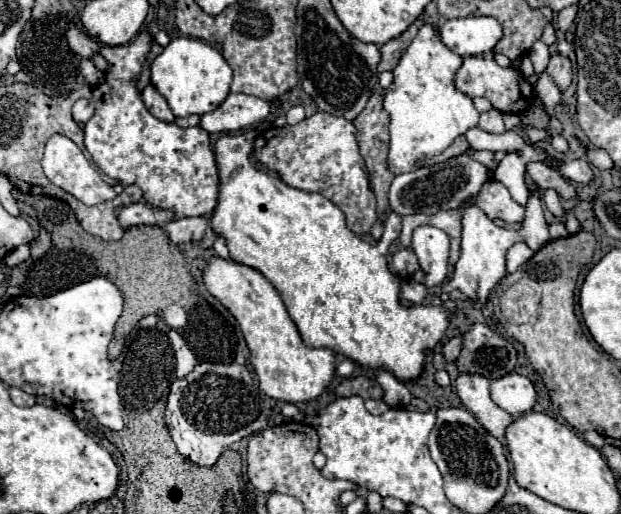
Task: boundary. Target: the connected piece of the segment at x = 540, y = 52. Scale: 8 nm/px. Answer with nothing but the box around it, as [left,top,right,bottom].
[530,41,550,75]

